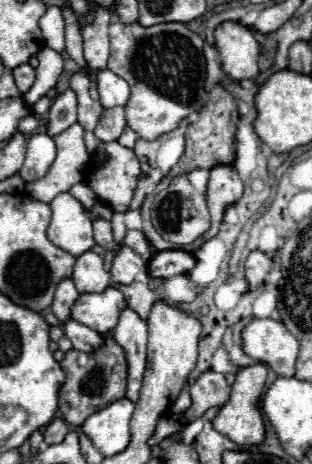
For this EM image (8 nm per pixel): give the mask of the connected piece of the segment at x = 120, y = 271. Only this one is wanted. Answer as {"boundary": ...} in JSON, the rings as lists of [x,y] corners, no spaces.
{"boundary":[[[121,244],[113,256],[113,264],[109,272],[111,272],[113,282],[131,284],[141,268],[145,268],[145,260],[139,254],[135,254],[129,246]]]}

